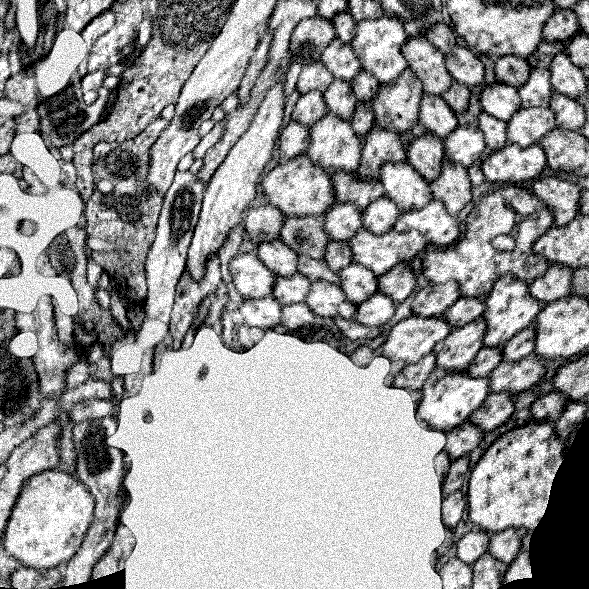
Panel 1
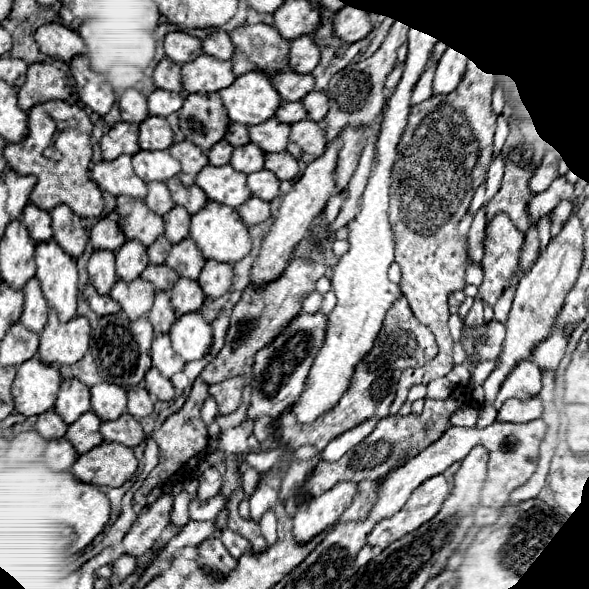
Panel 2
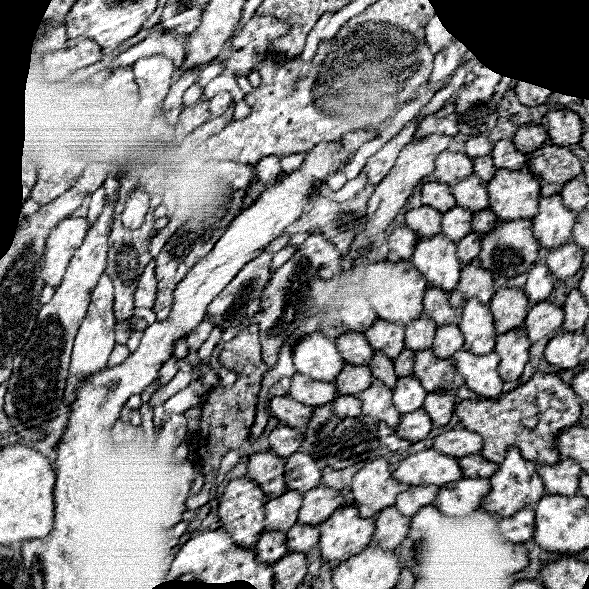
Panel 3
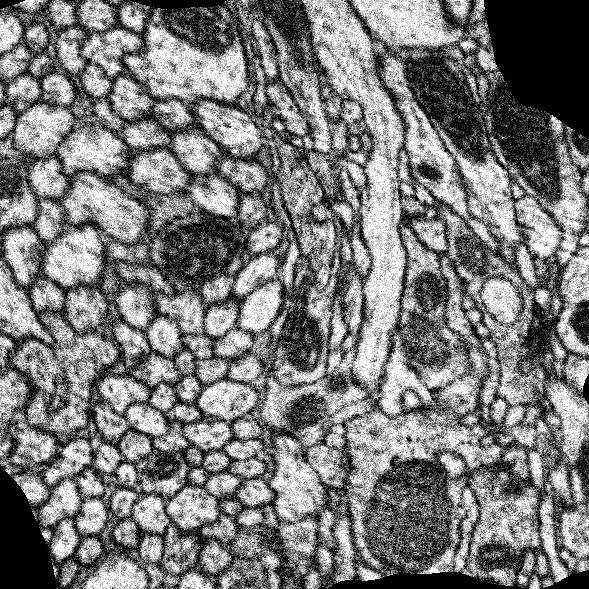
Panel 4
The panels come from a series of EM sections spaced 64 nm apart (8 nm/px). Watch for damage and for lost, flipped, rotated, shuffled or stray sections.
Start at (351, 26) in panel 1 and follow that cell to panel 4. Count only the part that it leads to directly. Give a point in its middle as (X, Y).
(230, 505)

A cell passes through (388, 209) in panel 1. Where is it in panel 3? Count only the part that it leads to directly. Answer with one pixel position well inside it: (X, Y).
(446, 342)

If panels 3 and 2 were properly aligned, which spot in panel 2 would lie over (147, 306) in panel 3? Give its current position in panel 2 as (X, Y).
(323, 454)

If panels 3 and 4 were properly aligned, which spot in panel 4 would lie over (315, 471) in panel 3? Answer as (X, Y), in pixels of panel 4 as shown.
(201, 202)

